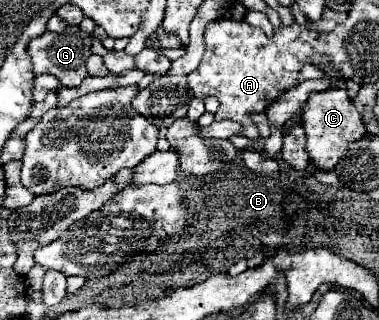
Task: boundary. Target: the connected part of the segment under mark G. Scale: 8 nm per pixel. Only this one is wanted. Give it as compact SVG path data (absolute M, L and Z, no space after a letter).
M66 26L64 32L54 34L54 32L44 32L42 36L34 38L28 44L28 54L34 64L34 74L54 74L62 86L80 86L80 82L88 76L86 72L86 60L90 52L92 36L82 32L80 26Z

